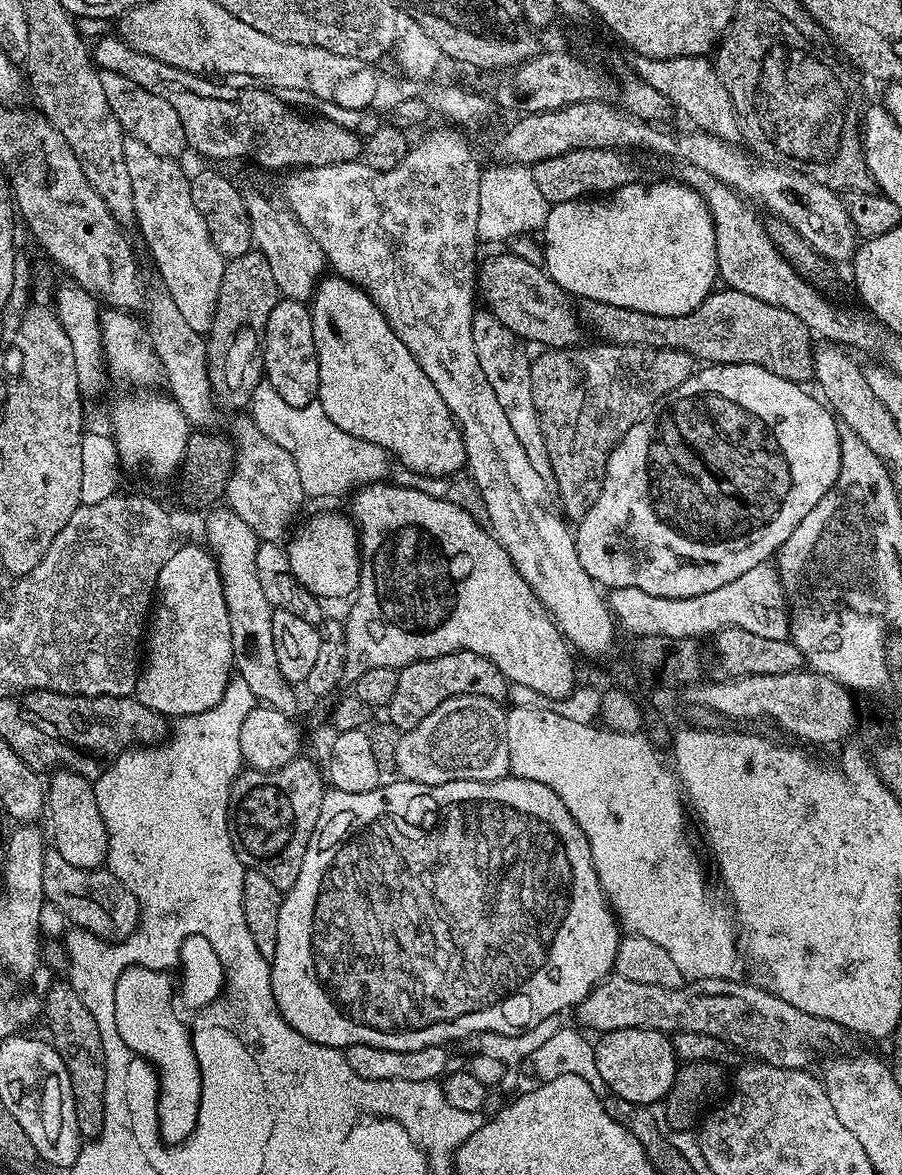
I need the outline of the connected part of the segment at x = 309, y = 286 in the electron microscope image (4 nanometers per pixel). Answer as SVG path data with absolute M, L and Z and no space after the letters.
M244 192L246 212L250 218L252 243L255 251L261 252L274 274L281 297L289 300L311 301L316 293L316 286L326 272L326 261L318 242L298 222L298 218L279 199L271 200L260 192Z

